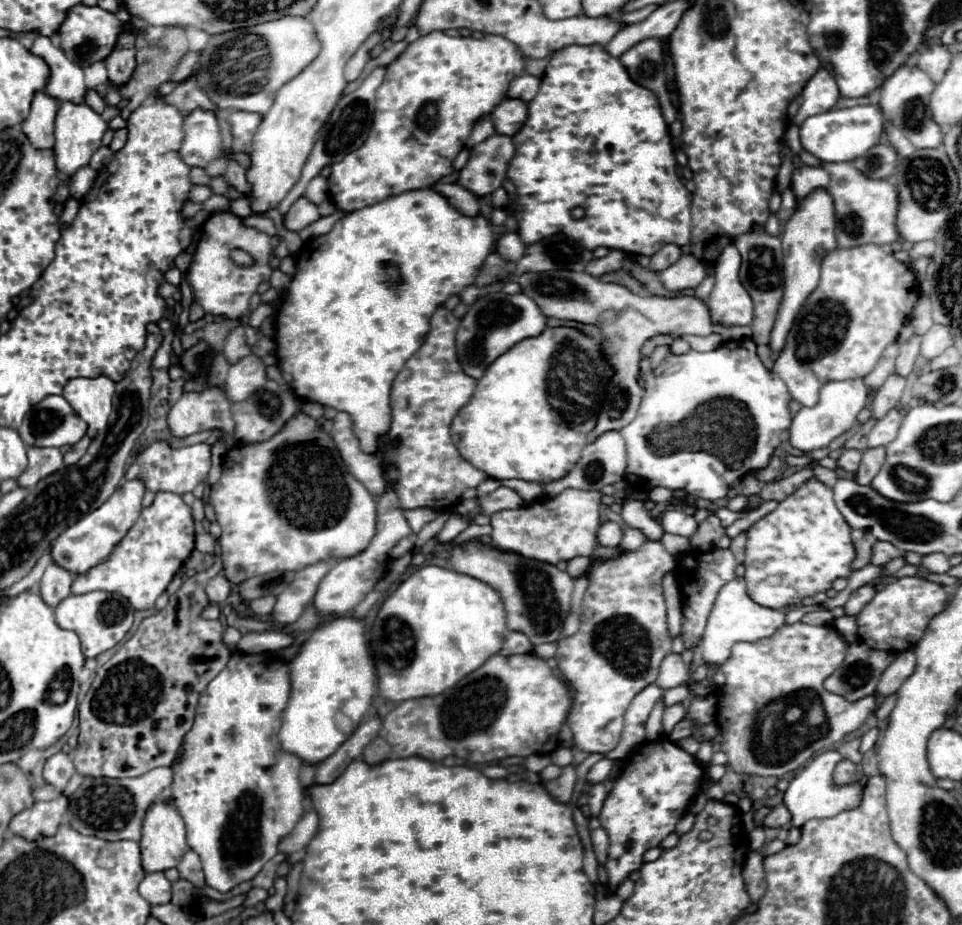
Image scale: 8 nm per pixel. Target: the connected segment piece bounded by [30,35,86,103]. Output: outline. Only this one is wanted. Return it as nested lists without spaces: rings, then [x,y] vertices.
[[[36,37],[34,45],[30,47],[30,53],[42,57],[48,67],[50,67],[50,77],[48,83],[44,85],[44,91],[58,99],[58,101],[74,101],[74,103],[82,103],[84,101],[84,93],[86,93],[86,85],[84,85],[84,71],[72,63],[66,53],[52,45],[50,37]]]

